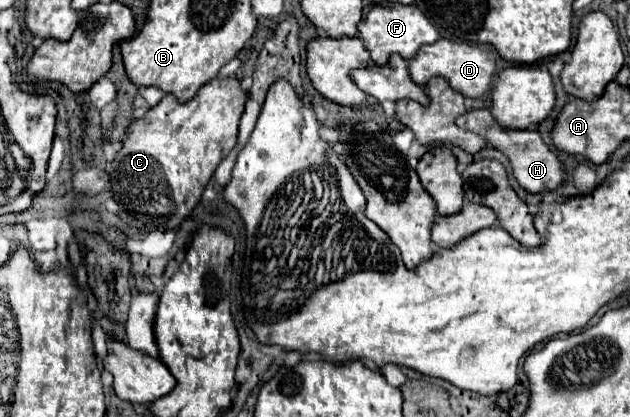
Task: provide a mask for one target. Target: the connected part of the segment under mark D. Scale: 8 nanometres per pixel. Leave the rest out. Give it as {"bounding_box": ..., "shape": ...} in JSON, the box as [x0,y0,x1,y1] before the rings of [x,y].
{"bounding_box":[409,39,495,99],"shape":[[[439,39],[435,43],[423,45],[423,49],[419,49],[415,59],[409,61],[409,73],[417,85],[425,85],[427,79],[431,79],[435,75],[445,77],[455,91],[463,93],[465,97],[477,99],[477,97],[483,97],[491,87],[491,79],[495,73],[495,57],[489,49],[479,47],[479,45]]]}

